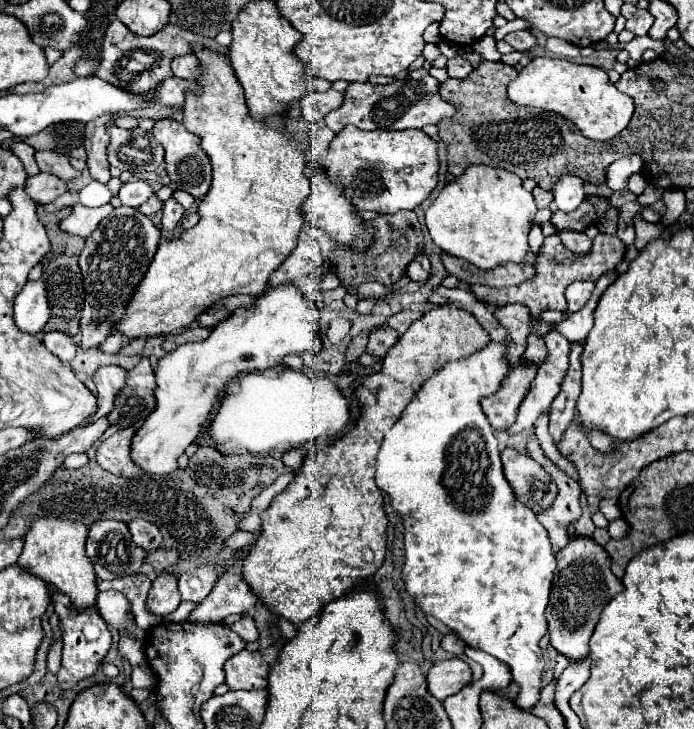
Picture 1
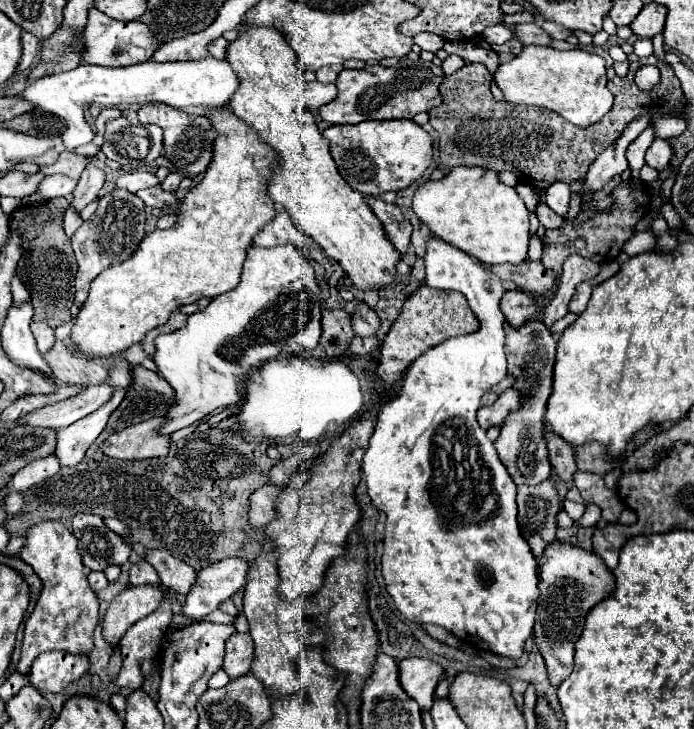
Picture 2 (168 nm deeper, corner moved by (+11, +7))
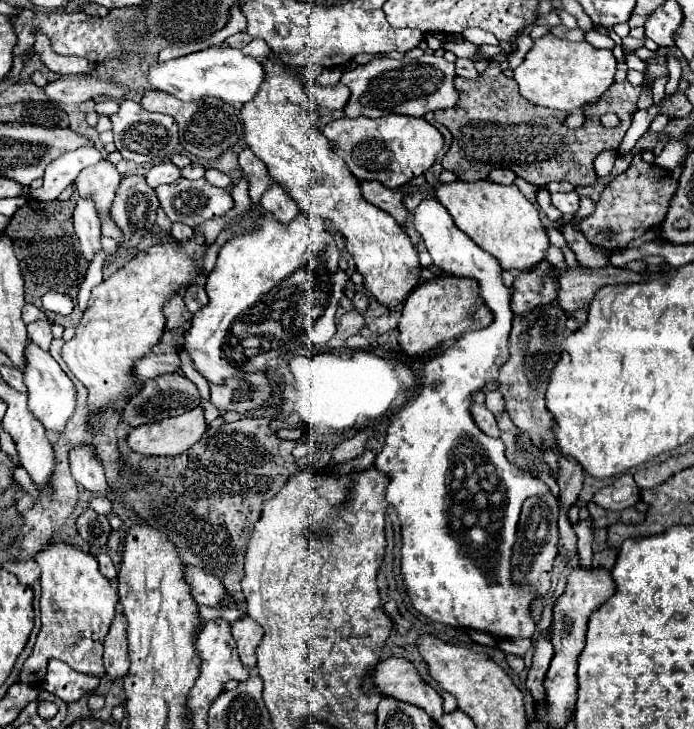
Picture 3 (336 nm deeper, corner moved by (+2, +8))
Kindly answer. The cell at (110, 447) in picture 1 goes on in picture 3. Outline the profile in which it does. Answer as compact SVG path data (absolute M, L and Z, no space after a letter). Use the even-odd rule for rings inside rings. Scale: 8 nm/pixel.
M195 407L183 415L135 427L127 445L141 455L181 455L201 439L205 429L203 409Z

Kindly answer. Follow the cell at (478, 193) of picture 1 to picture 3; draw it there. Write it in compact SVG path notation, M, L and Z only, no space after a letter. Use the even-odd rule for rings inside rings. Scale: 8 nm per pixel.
M457 179L453 183L439 183L435 187L435 199L449 211L463 233L499 259L505 271L527 271L545 259L549 247L545 227L539 221L537 209L527 201L517 185L497 185L489 179Z

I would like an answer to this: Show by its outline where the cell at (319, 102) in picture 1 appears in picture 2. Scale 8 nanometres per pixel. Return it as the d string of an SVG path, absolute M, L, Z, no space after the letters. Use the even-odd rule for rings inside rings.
M318 80L314 82L308 82L306 84L306 90L304 90L304 98L306 98L306 106L310 110L316 110L328 102L332 102L336 98L338 90L334 84L322 84Z

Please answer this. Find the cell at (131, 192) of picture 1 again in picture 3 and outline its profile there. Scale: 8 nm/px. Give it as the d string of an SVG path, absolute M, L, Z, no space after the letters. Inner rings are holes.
M169 161L169 163L159 163L159 165L151 167L149 173L145 175L145 181L149 187L159 187L159 185L175 183L179 177L181 177L179 169Z

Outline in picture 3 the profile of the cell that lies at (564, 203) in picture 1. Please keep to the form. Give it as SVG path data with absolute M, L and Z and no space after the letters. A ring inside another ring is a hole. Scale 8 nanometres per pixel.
M553 193L551 199L553 199L553 205L563 215L573 215L579 209L579 195L577 193Z

